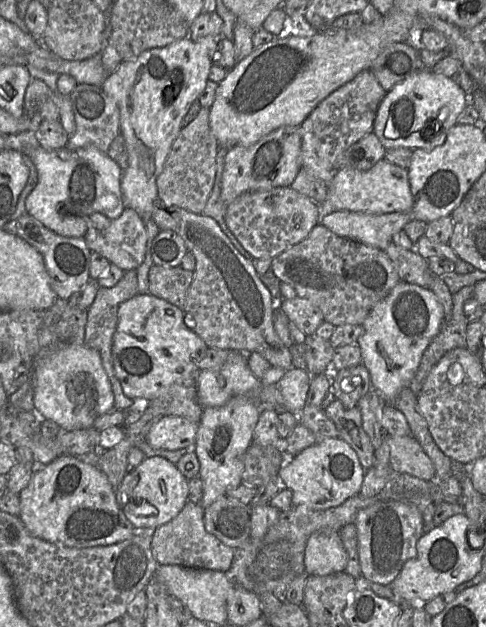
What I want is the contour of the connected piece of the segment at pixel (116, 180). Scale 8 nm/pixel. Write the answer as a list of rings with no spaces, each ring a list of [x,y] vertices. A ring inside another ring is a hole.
[[[42,146],[26,152],[36,167],[38,181],[34,189],[25,201],[26,213],[36,218],[45,227],[65,237],[84,237],[88,227],[95,223],[97,217],[105,217],[109,220],[118,218],[124,211],[124,201],[121,191],[121,178],[123,171],[119,165],[96,148],[68,149],[66,146],[60,149],[45,149]],[[106,196],[114,198],[114,203],[107,208]]]

